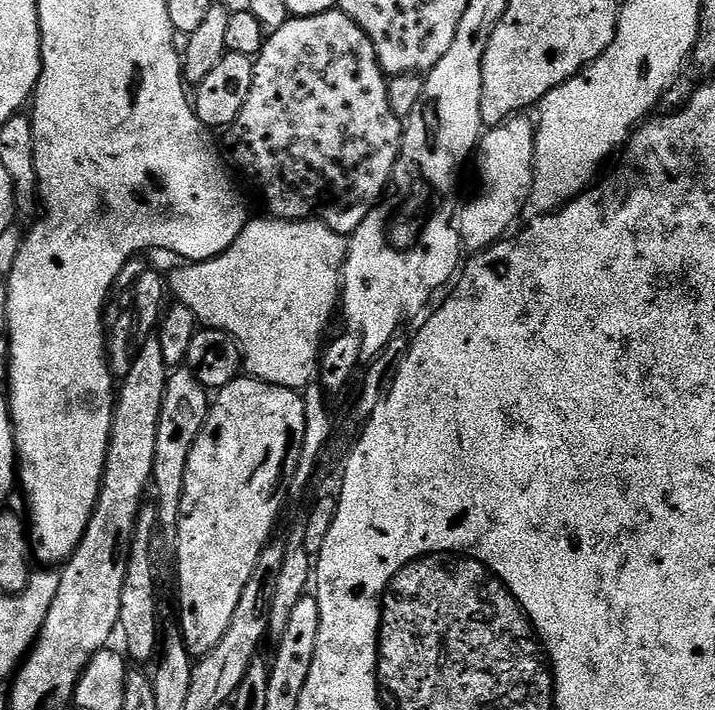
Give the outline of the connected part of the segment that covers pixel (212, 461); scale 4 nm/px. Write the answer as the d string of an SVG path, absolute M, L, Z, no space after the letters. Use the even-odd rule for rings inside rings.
M247 374L227 384L215 393L208 420L194 442L186 466L185 488L181 496L180 520L177 522L176 535L176 572L180 575L180 623L178 629L188 645L188 651L196 658L203 658L216 649L226 634L230 622L234 618L234 610L238 610L238 602L242 598L242 590L246 590L246 582L250 582L250 574L256 569L260 556L273 539L272 531L280 520L280 511L284 508L284 500L289 499L288 485L296 472L296 463L302 450L302 438L306 434L306 406L303 395L295 388L283 388L277 384L267 384L264 380L255 379Z

